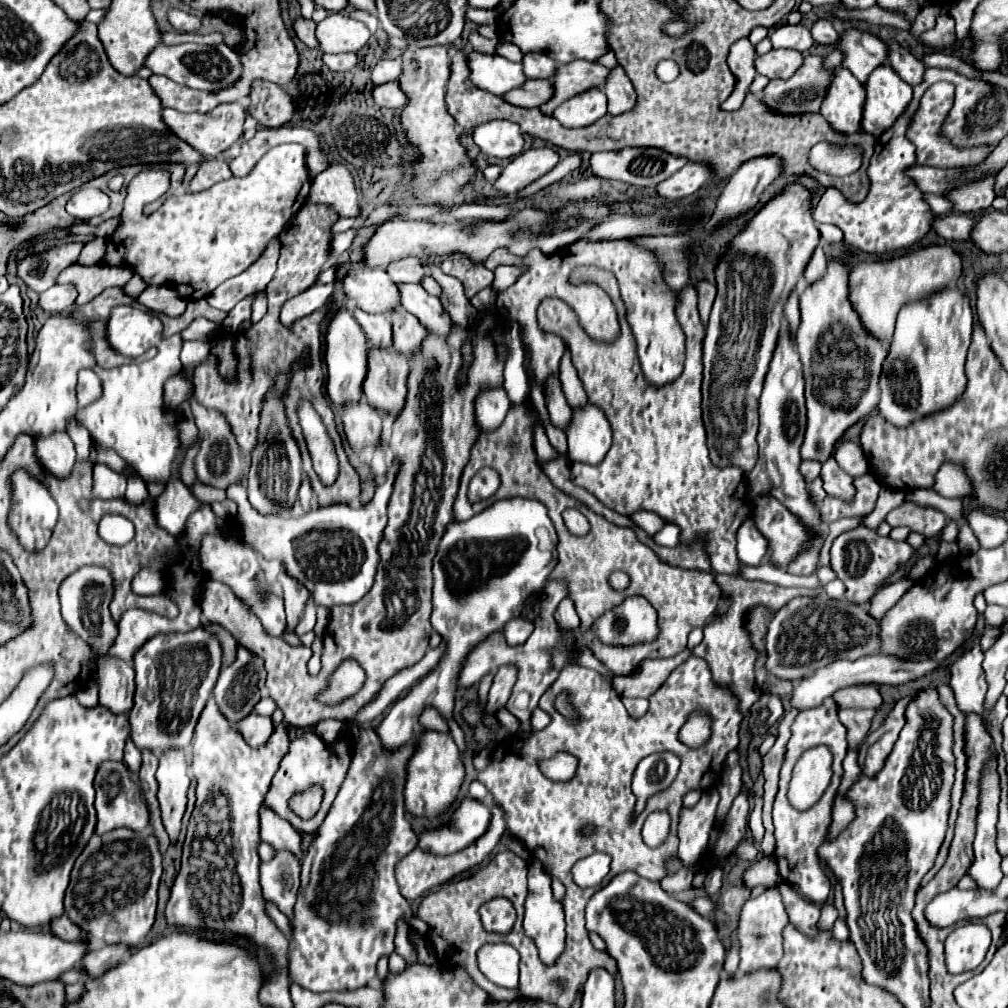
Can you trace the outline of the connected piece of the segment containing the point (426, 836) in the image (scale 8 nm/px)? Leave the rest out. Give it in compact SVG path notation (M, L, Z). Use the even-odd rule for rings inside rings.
M464 798L448 826L420 834L418 846L430 854L446 856L464 850L486 834L490 824L490 808L474 798Z

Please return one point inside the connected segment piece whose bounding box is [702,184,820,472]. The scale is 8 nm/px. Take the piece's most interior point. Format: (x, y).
(764, 263)

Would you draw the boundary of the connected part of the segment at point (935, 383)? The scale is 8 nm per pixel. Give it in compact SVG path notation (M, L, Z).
M944 288L942 292L932 294L930 298L906 304L898 314L896 332L890 342L886 360L882 362L882 376L878 382L880 414L886 420L890 420L894 426L906 426L918 418L930 416L938 410L952 406L966 388L964 362L970 346L970 336L972 336L972 308L970 308L968 296L958 288Z

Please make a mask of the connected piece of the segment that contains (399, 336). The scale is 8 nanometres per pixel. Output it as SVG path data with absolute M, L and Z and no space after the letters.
M406 310L392 312L392 328L394 328L394 350L412 360L412 356L422 348L426 338L426 328L418 322L416 316L408 314Z

